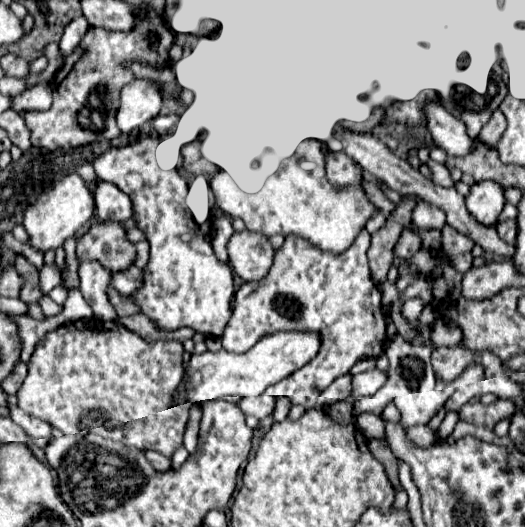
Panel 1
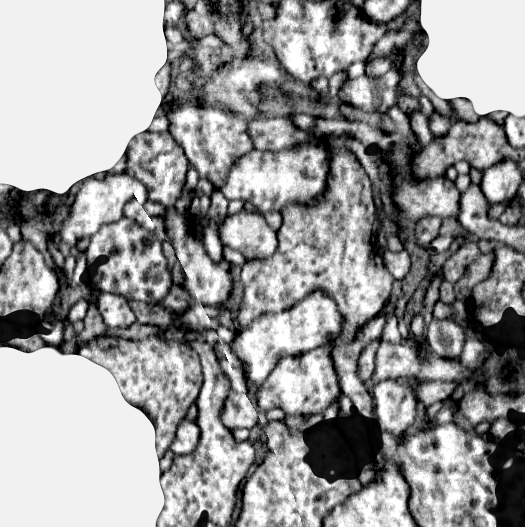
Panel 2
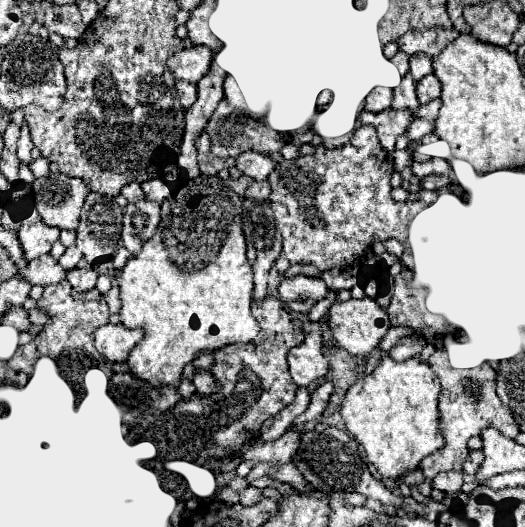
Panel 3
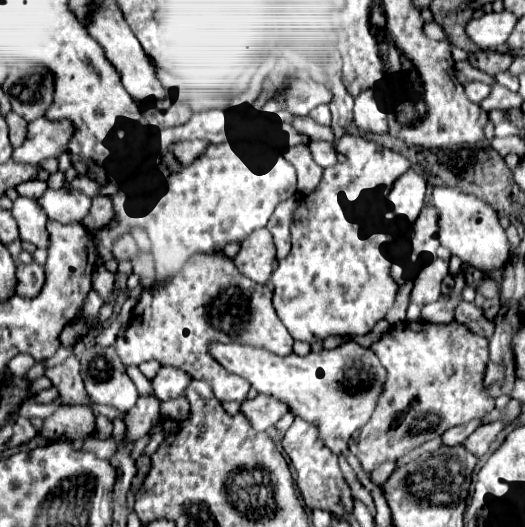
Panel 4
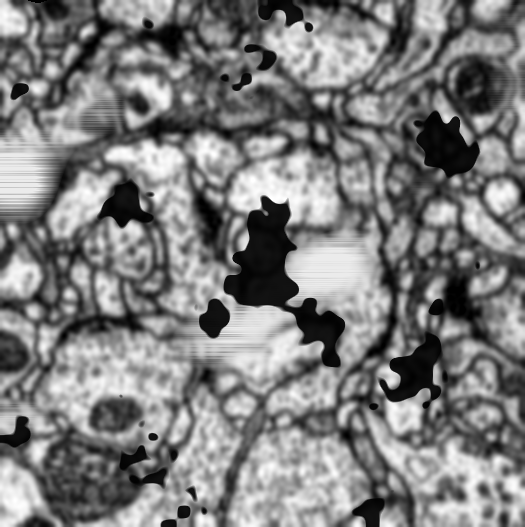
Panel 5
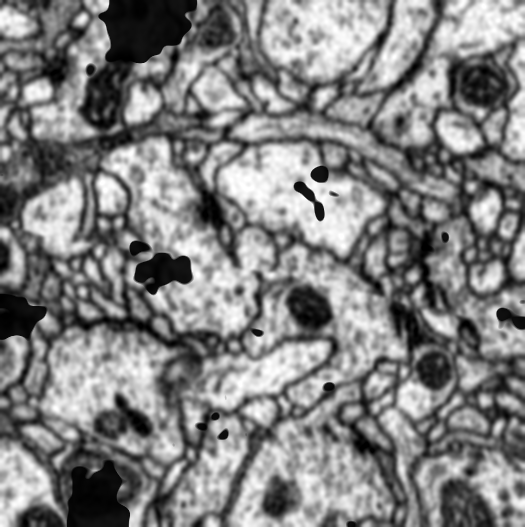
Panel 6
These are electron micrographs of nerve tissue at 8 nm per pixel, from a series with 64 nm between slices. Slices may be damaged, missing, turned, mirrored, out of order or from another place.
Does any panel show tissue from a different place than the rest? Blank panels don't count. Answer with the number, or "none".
3

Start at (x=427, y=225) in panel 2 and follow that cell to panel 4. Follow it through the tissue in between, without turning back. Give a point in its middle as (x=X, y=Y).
(x=125, y=249)

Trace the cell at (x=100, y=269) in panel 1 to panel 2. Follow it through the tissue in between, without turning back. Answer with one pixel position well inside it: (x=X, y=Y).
(x=115, y=309)

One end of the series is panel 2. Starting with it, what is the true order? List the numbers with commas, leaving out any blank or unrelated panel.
2, 5, 1, 6, 4

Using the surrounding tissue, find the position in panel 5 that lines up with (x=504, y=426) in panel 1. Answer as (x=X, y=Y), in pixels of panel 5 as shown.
(x=492, y=428)

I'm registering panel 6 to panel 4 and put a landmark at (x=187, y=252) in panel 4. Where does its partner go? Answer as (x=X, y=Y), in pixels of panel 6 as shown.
(x=327, y=249)

